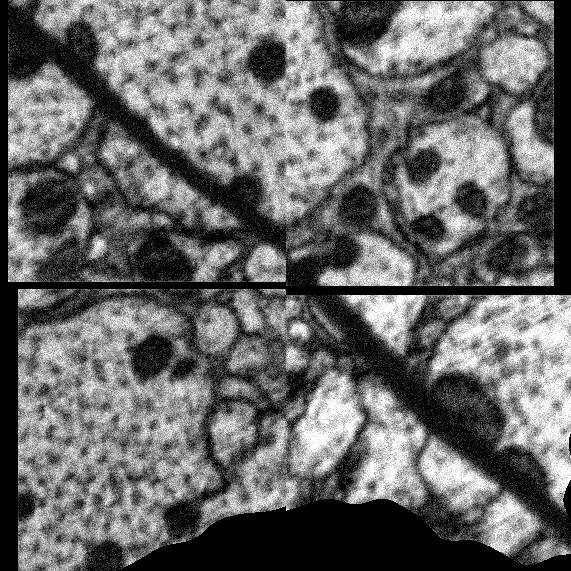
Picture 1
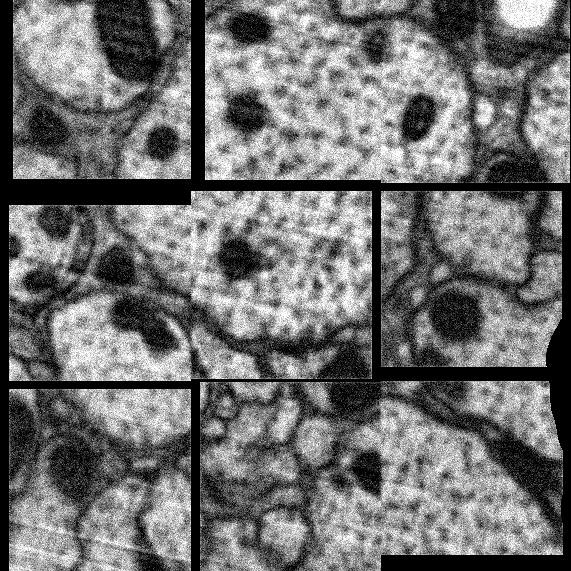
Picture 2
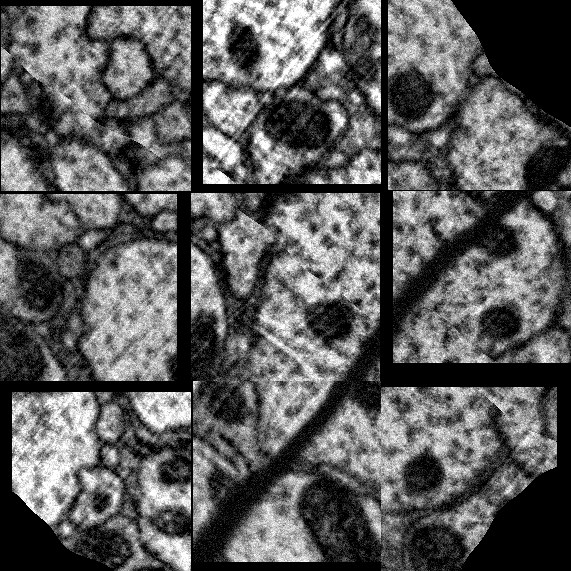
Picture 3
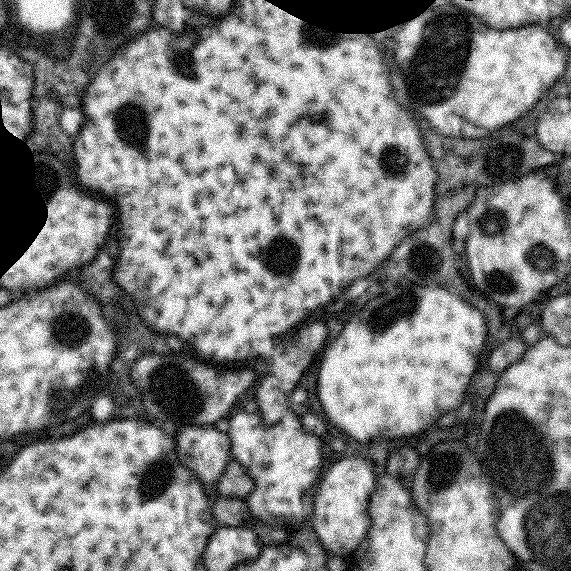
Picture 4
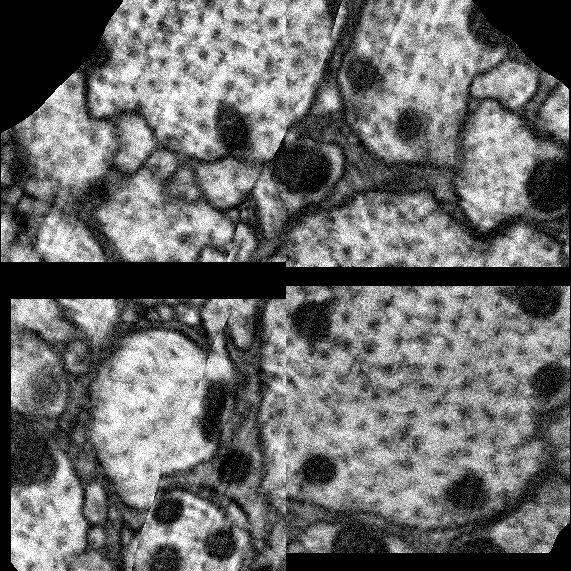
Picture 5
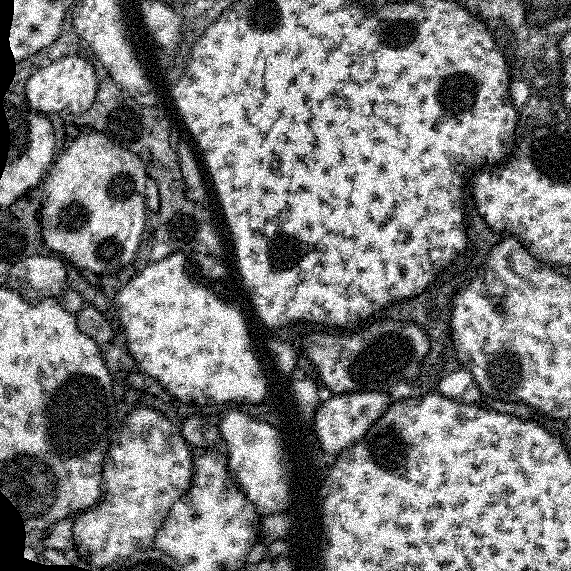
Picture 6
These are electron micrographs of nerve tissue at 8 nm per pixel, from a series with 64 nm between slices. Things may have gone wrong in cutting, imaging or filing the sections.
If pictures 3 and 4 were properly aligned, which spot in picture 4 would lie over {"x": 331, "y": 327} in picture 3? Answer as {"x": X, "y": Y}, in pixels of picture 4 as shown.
{"x": 288, "y": 250}

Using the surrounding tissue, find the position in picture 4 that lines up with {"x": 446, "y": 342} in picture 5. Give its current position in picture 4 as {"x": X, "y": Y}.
{"x": 219, "y": 167}

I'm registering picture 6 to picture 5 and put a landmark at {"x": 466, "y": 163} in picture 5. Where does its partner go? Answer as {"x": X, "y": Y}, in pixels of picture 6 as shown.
{"x": 514, "y": 237}

